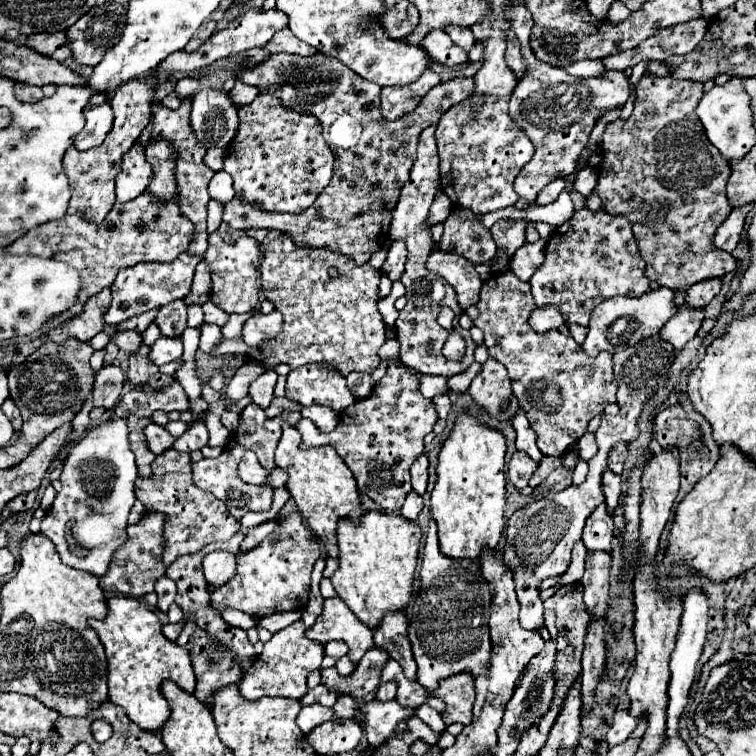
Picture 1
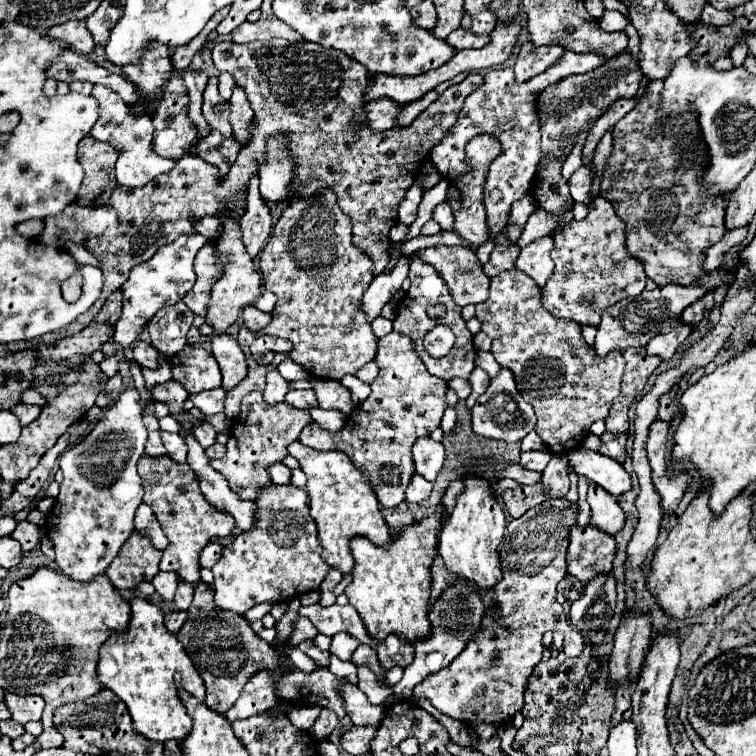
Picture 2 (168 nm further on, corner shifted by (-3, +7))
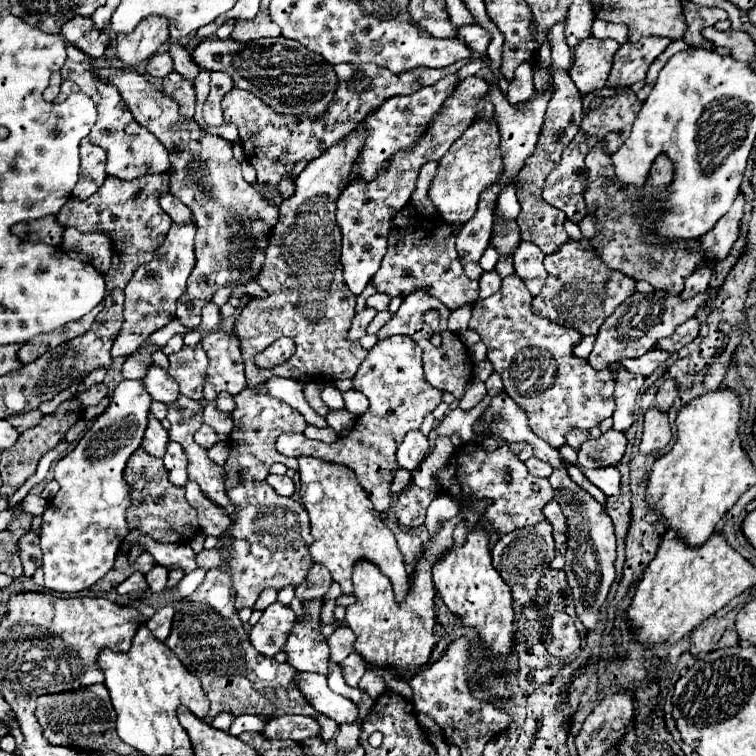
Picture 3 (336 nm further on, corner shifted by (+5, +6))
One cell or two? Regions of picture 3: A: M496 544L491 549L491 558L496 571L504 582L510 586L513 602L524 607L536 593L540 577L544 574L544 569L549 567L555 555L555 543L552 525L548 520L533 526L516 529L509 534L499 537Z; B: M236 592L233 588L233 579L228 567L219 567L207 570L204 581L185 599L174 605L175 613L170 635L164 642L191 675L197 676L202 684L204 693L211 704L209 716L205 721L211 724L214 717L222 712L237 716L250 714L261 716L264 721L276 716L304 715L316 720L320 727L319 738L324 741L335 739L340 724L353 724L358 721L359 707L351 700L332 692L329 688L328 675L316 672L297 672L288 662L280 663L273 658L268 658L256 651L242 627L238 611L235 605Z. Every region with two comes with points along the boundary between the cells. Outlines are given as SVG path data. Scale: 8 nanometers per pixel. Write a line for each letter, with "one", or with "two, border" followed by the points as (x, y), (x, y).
A: one
B: two, border (297, 672), (292, 677), (294, 686), (319, 713), (334, 719), (339, 724)

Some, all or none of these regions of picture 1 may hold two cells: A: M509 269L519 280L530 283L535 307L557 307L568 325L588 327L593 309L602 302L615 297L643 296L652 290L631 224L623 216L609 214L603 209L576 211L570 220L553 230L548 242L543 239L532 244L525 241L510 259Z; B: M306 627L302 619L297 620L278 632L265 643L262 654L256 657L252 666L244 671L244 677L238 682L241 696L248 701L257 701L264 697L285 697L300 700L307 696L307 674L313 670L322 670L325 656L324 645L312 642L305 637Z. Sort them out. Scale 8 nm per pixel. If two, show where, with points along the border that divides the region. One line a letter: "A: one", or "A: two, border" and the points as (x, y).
A: two, border (547, 242), (545, 244), (544, 261), (532, 274), (529, 279), (530, 282)
B: one

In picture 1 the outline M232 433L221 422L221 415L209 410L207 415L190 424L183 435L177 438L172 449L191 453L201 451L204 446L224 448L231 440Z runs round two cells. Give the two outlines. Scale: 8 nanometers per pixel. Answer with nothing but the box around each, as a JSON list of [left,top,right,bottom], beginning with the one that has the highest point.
[[205,409,232,448],[172,418,209,453]]

